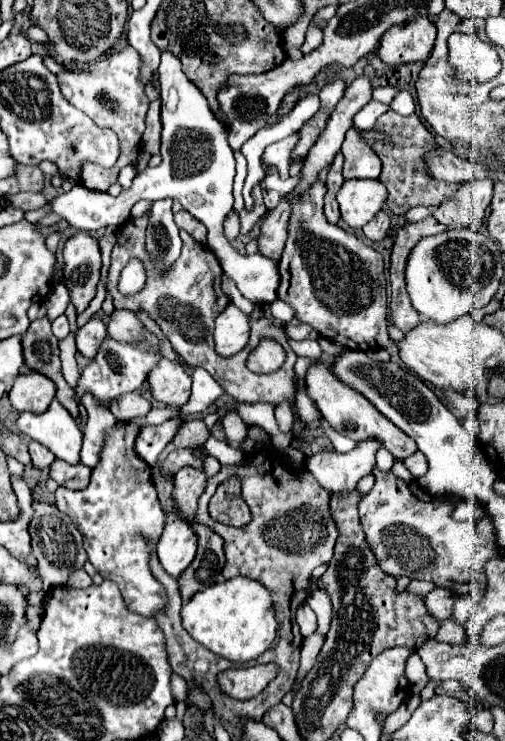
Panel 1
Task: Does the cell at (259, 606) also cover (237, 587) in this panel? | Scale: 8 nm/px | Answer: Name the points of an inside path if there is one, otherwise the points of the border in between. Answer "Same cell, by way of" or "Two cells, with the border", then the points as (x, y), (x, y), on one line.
Same cell, by way of (244, 601)

